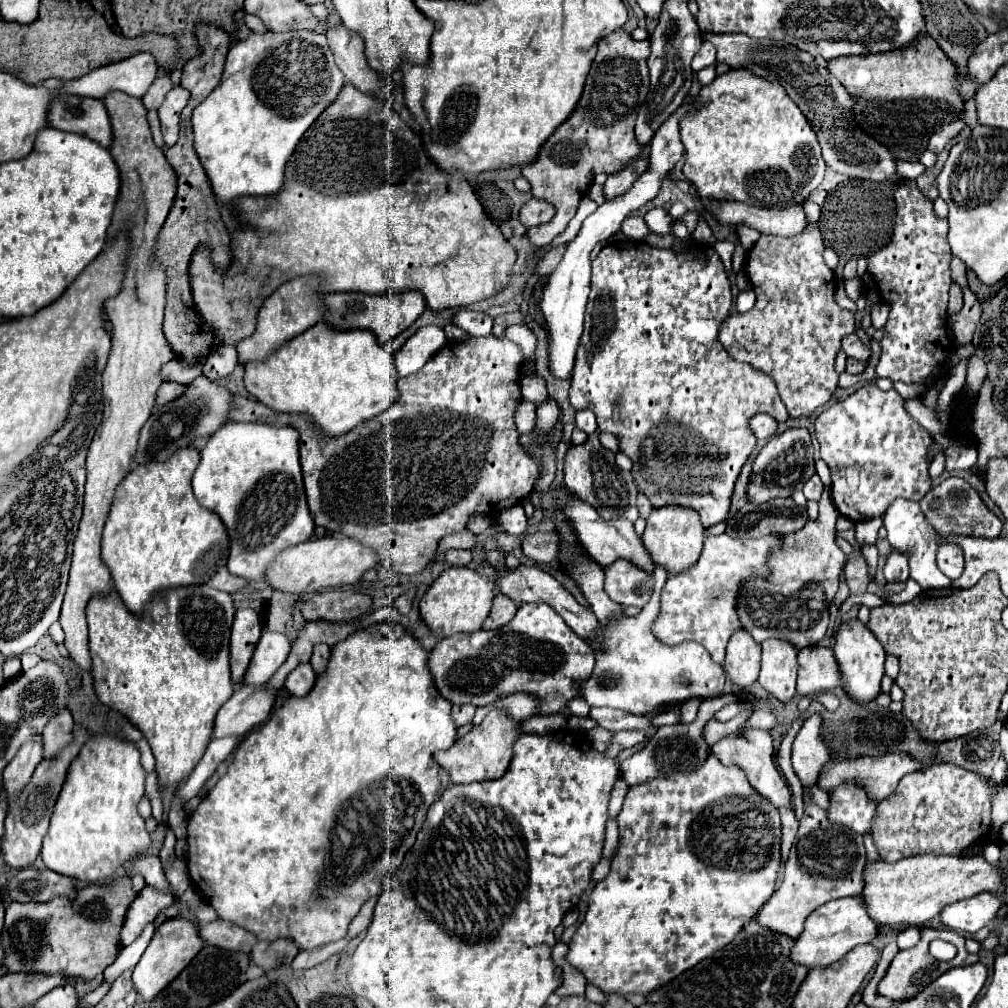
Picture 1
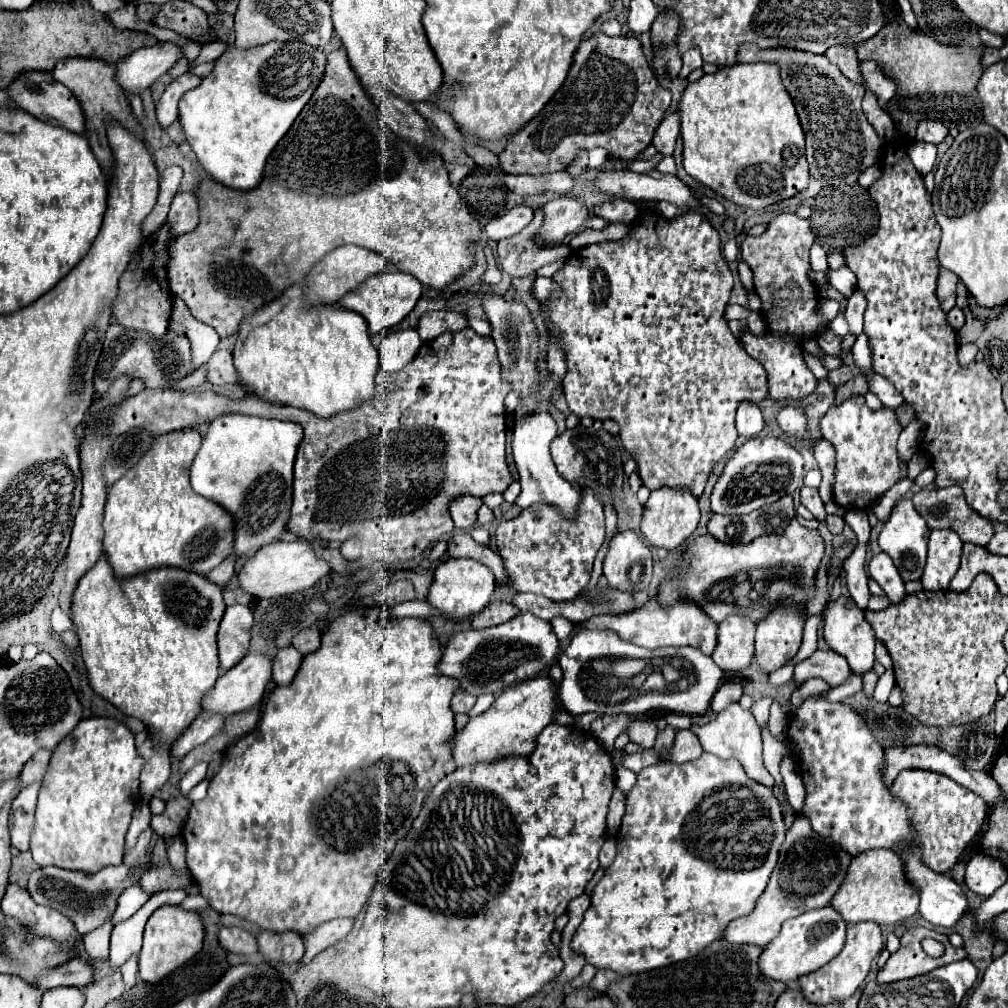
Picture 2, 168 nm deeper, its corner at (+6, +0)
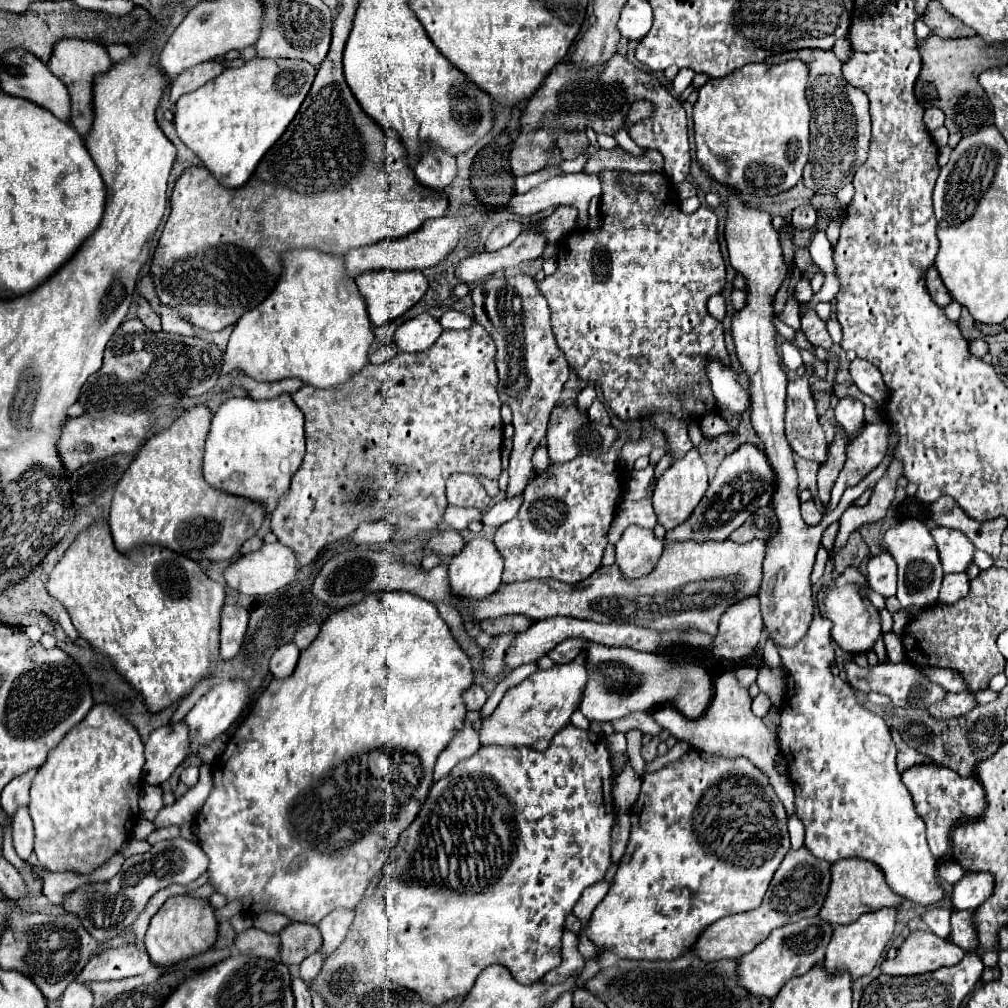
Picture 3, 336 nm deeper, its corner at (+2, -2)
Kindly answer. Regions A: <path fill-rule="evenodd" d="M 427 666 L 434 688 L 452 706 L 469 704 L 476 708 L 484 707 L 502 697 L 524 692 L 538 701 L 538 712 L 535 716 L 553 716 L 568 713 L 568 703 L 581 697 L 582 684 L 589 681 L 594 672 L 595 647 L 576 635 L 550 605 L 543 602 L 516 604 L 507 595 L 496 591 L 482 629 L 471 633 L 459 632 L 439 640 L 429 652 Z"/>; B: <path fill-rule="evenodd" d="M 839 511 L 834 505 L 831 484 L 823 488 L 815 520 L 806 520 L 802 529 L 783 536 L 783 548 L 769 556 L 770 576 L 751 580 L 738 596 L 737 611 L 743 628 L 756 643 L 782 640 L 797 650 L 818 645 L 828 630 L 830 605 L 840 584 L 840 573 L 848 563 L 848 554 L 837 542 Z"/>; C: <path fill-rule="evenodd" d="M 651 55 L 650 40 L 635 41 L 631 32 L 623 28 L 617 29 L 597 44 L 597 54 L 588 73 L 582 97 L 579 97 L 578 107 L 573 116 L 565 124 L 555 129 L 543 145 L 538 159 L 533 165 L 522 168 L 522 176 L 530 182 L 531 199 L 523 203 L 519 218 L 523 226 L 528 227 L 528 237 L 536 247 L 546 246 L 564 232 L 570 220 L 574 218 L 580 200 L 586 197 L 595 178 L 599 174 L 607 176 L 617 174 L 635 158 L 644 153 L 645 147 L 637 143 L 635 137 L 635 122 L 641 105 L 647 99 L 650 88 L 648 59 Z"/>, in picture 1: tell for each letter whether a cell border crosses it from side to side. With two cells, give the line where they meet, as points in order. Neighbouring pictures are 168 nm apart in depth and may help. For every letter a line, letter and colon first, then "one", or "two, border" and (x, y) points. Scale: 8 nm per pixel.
A: two, border (518, 604), (513, 616), (504, 624), (494, 629), (482, 629)
B: one
C: two, border (531, 196), (548, 200), (553, 205), (555, 213), (548, 222), (529, 228)

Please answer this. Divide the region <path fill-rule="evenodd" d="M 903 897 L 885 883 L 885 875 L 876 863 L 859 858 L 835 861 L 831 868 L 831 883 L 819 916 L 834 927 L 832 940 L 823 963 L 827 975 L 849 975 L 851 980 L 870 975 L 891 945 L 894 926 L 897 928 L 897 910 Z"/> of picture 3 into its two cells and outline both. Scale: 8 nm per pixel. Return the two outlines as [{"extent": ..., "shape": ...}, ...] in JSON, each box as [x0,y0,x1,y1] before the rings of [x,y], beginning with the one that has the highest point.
[{"extent":[819,858,903,927],"shape":[[[846,858],[835,861],[831,868],[831,883],[825,903],[819,916],[828,920],[833,927],[855,923],[860,916],[879,909],[891,908],[894,910],[902,907],[903,897],[897,895],[885,883],[885,875],[876,863],[859,858]]]},{"extent":[823,908,898,980],"shape":[[[891,908],[879,909],[860,916],[855,923],[835,926],[823,963],[823,969],[826,970],[827,975],[835,977],[847,974],[851,980],[870,975],[882,956],[885,956],[887,946],[892,943],[890,939],[894,933],[894,926],[898,927],[896,914],[897,910]]]}]

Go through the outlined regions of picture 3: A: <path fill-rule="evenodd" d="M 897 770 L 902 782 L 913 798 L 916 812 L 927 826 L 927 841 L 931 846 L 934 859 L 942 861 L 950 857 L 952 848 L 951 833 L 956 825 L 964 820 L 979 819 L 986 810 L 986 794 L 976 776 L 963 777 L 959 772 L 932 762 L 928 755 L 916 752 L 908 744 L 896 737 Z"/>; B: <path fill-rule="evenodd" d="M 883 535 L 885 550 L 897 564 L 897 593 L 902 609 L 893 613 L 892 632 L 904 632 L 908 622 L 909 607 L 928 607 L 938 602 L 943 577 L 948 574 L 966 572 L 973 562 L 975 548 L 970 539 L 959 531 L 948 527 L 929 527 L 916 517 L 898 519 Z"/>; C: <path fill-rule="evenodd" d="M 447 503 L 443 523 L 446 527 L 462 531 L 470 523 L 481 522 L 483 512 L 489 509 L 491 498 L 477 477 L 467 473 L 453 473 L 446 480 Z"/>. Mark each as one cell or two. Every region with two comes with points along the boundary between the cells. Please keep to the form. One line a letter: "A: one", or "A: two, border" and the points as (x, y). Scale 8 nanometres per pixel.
A: two, border (933, 763), (913, 764), (901, 774)
B: two, border (931, 527), (930, 532), (935, 542), (944, 575)
C: two, border (449, 505), (475, 507), (482, 512)

